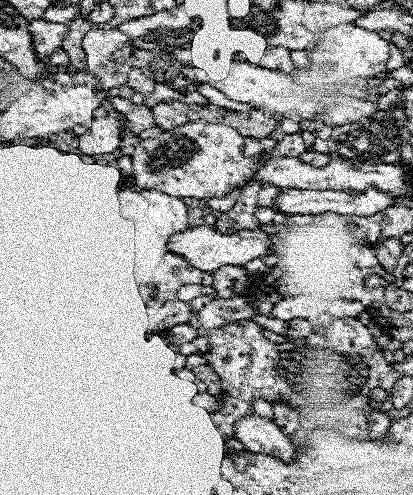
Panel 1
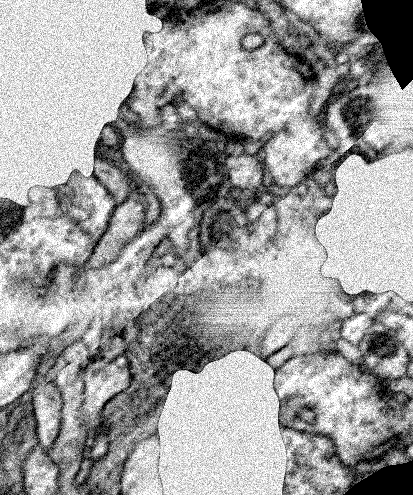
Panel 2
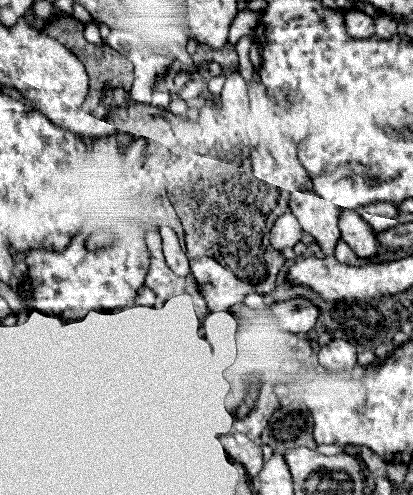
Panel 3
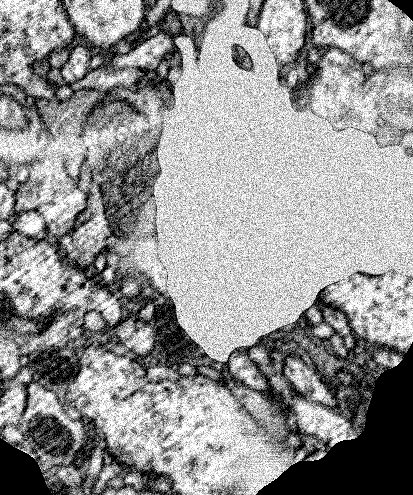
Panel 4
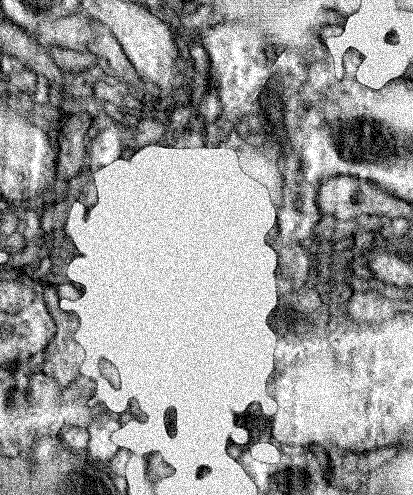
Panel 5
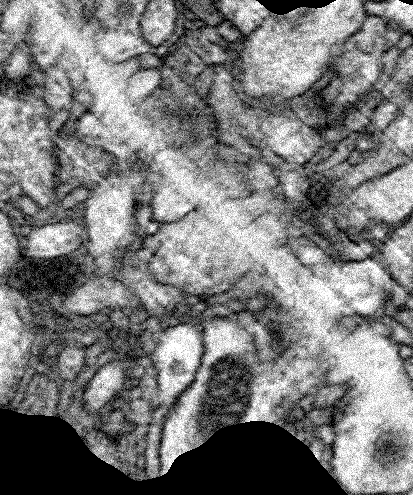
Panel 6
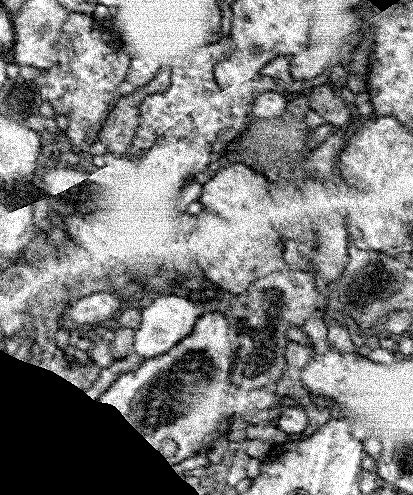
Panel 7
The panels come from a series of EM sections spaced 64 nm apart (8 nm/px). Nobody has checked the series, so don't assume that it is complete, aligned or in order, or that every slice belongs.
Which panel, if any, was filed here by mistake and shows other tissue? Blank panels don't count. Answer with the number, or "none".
1

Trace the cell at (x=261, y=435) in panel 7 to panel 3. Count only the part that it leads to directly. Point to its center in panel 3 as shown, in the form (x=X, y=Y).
(x=388, y=27)

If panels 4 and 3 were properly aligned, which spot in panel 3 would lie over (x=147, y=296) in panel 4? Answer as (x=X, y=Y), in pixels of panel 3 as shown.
(x=316, y=314)

